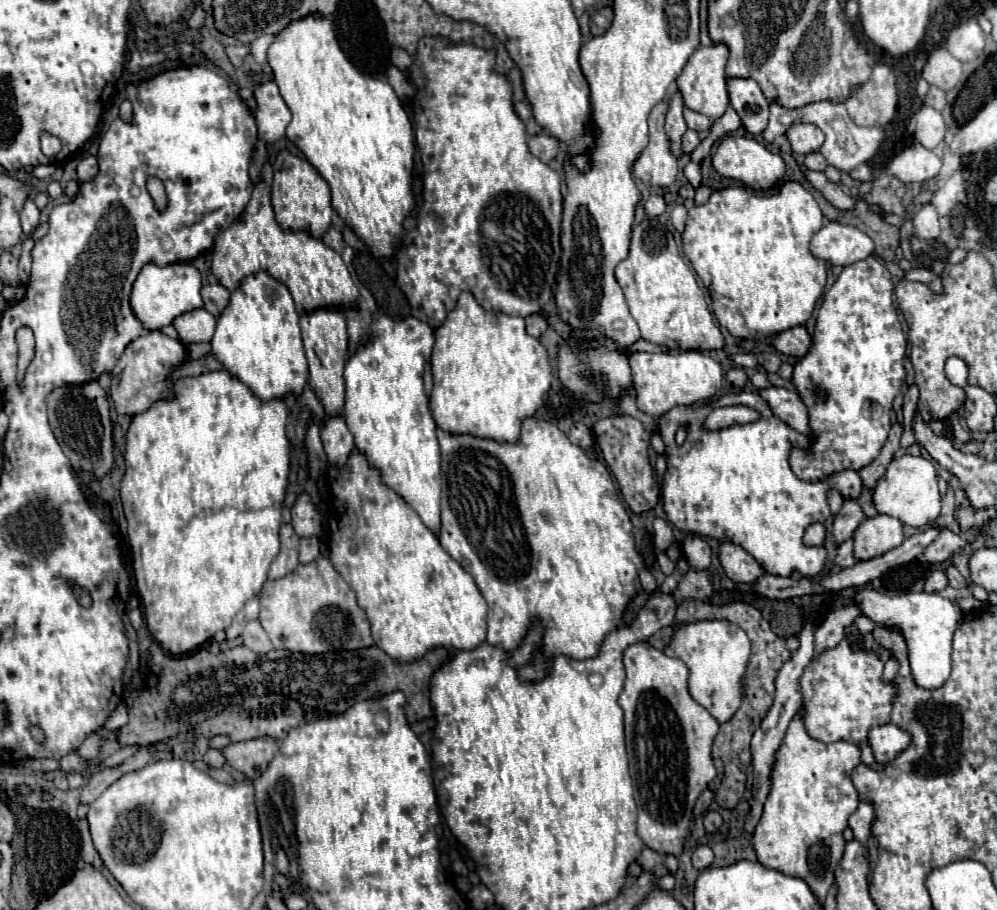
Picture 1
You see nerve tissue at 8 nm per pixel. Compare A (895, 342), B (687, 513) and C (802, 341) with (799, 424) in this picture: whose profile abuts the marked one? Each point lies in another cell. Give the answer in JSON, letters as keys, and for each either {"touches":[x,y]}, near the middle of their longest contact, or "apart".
{"A":{"touches":[807,411]},"B":{"touches":[778,417]},"C":"apart"}

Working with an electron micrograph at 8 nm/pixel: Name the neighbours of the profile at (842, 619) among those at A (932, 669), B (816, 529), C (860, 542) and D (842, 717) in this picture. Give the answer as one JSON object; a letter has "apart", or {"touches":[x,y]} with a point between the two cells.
{"A":{"touches":[859,605]},"B":"apart","C":"apart","D":{"touches":[830,647]}}

